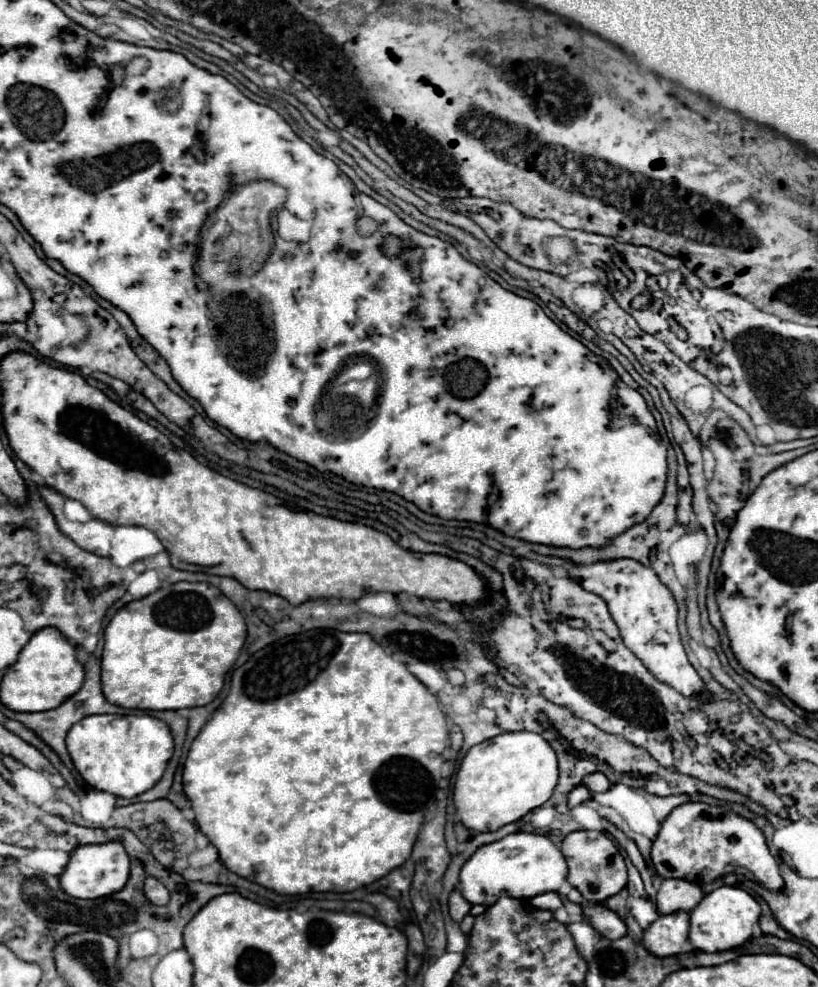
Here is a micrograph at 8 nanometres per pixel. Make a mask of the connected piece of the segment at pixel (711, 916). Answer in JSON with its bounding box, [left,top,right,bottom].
[689,885,761,953]

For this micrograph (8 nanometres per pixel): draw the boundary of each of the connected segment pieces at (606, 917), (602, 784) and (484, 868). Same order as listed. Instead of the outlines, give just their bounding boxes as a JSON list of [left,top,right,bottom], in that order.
[[585,905,627,939],[583,773,611,793],[461,833,567,905]]

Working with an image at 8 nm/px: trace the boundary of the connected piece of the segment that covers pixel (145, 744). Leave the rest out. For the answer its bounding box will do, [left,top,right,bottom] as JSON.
[67,715,173,799]

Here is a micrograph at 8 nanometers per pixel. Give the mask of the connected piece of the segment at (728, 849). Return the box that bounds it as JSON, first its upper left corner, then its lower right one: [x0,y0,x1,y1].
[651,801,783,891]

